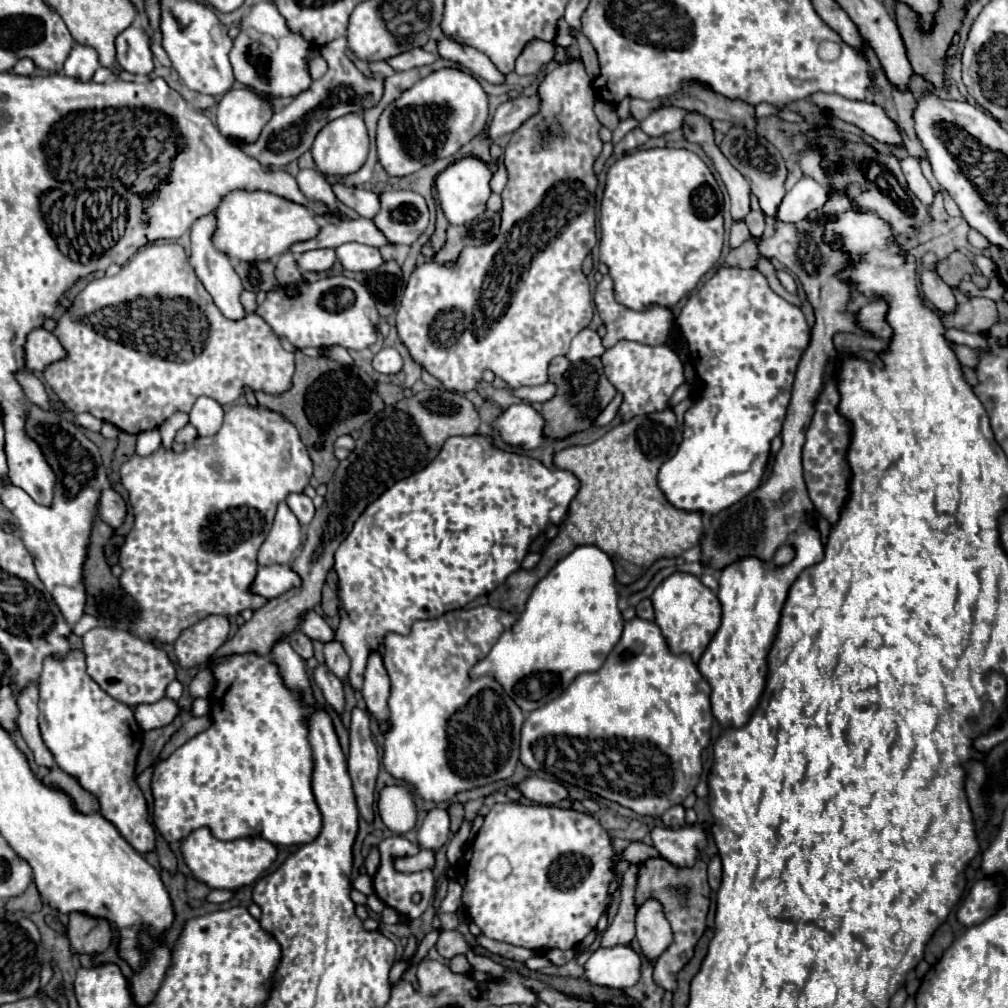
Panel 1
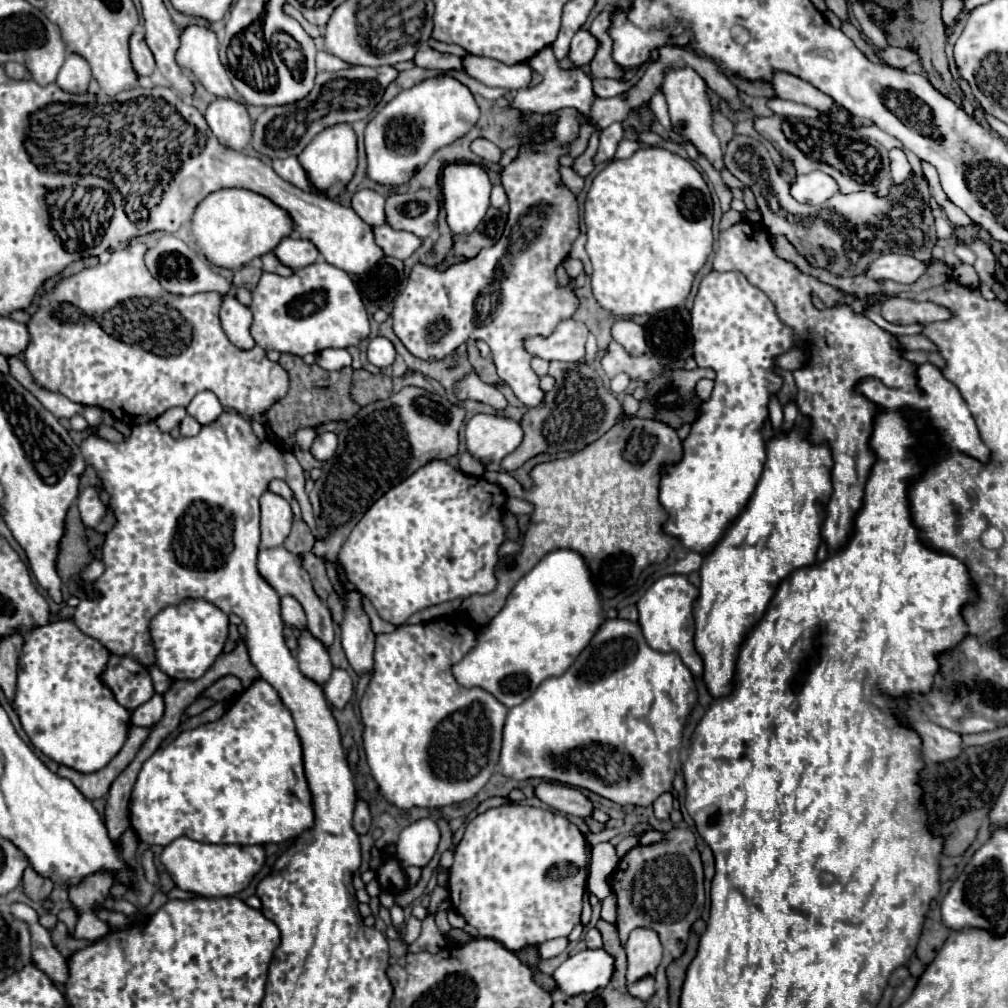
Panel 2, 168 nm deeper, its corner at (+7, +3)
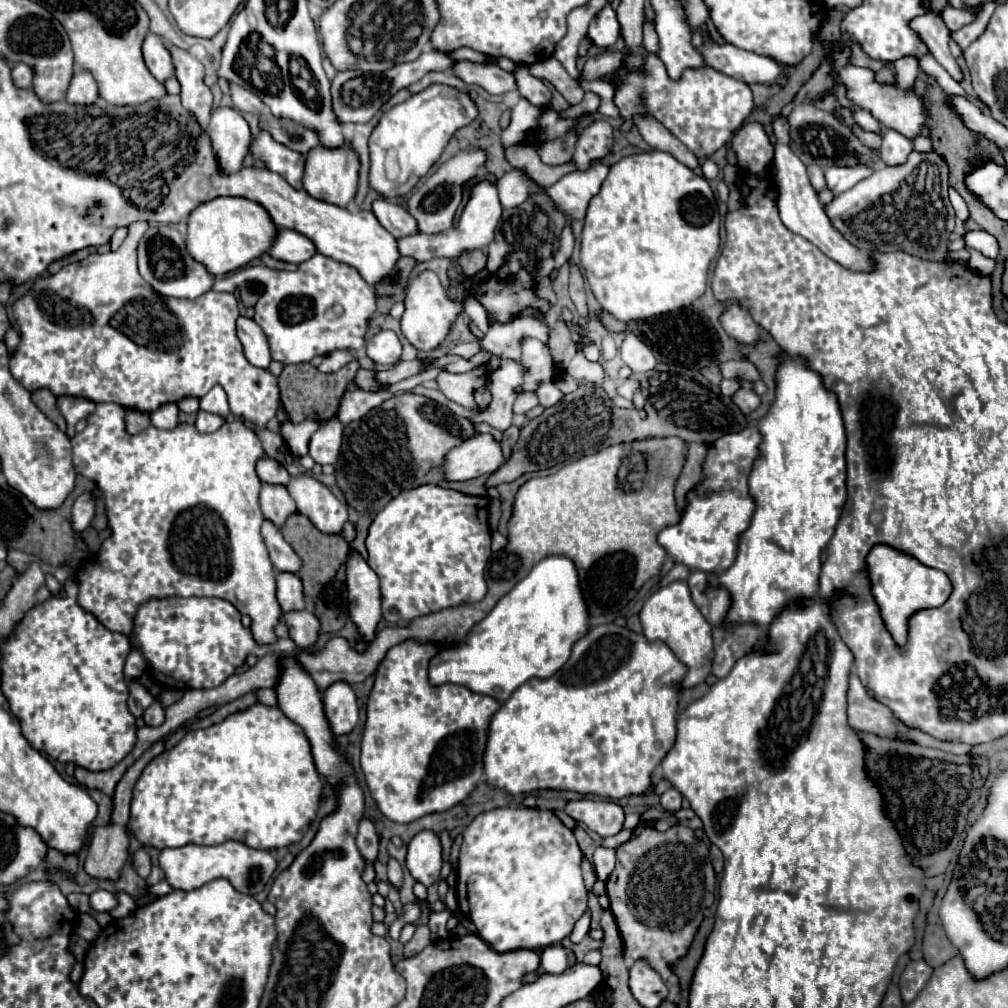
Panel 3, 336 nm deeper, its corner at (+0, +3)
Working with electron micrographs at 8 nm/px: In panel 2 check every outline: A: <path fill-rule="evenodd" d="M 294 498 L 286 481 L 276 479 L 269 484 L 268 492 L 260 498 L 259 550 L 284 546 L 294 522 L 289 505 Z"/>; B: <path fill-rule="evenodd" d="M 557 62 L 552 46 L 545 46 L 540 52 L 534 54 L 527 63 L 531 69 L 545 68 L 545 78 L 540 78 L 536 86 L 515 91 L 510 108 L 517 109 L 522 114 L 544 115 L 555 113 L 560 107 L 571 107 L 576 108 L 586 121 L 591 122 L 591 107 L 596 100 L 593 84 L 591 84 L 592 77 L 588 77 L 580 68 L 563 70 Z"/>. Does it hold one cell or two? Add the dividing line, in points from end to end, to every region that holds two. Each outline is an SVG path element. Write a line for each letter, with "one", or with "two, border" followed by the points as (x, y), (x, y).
A: two, border (268, 491), (281, 495), (289, 502)
B: one

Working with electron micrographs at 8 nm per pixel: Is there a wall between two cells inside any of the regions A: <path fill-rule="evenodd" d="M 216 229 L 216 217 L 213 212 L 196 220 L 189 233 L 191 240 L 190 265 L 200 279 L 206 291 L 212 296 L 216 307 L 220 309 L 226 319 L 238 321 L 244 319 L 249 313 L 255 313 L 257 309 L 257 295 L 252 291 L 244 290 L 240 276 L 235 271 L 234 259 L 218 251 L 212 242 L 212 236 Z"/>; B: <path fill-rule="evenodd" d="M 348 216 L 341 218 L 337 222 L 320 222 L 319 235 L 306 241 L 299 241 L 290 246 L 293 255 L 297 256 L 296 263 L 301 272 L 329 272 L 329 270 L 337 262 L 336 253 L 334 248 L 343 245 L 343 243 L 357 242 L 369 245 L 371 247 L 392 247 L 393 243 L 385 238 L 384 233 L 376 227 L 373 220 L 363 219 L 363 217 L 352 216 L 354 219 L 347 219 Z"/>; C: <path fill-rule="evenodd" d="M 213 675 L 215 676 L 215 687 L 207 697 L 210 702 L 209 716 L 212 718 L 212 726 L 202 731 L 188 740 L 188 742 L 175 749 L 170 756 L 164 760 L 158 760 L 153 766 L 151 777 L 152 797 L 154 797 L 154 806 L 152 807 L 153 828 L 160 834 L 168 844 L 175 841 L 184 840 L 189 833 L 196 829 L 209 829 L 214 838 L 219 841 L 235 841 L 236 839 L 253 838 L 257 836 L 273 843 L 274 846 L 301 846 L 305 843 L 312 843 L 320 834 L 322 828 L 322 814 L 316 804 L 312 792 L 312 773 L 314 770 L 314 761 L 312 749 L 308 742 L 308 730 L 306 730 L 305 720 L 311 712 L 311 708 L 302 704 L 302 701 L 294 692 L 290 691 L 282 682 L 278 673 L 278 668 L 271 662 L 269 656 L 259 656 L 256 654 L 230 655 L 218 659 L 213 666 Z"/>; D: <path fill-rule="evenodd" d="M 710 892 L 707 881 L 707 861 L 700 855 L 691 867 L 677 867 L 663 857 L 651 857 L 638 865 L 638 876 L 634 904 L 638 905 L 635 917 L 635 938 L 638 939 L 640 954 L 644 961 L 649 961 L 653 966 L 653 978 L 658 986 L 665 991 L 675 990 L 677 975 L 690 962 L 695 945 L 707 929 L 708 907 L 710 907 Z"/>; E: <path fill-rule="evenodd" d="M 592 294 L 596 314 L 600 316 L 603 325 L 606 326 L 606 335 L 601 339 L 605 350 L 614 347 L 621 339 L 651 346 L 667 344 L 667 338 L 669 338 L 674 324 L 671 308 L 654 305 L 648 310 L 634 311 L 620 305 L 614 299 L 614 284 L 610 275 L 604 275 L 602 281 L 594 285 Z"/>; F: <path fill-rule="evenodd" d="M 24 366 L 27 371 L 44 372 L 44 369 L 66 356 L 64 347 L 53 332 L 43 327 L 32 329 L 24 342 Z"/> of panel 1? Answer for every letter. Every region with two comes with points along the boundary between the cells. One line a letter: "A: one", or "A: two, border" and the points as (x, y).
A: two, border (243, 289), (239, 293), (239, 300), (244, 309), (249, 312)
B: two, border (333, 249), (330, 247), (311, 248), (304, 250), (297, 256)
C: one
D: two, border (638, 905), (648, 898), (655, 898), (671, 929), (671, 942), (652, 963)
E: one
F: one

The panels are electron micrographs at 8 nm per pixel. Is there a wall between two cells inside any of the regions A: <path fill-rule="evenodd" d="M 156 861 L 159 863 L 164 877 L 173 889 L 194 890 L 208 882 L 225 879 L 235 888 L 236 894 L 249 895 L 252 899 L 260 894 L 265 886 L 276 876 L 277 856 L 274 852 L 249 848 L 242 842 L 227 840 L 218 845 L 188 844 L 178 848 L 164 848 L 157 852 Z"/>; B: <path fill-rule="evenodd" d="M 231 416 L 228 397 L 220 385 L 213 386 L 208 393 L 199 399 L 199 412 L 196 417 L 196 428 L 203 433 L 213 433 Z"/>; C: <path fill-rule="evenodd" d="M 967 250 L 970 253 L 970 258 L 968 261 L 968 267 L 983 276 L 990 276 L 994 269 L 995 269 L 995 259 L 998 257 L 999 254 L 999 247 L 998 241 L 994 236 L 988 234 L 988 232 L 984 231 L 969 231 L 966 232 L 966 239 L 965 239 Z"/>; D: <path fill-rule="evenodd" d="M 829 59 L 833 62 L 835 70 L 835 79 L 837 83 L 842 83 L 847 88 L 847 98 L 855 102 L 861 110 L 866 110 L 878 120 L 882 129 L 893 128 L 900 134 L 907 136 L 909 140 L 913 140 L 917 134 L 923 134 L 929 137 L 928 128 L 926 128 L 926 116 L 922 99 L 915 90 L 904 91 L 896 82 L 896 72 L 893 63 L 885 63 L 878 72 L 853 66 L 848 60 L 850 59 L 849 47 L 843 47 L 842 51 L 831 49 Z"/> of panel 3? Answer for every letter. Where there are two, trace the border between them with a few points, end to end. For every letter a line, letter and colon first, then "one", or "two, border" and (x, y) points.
A: one
B: two, border (199, 410), (217, 413), (225, 419)
C: two, border (967, 247), (976, 249), (994, 259)
D: two, border (875, 73), (873, 78), (877, 82), (889, 86), (896, 85)

